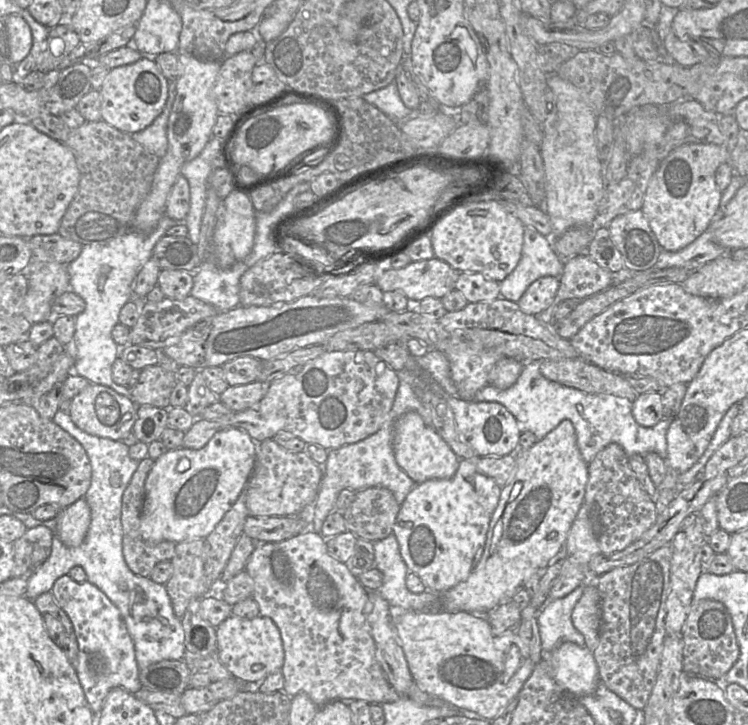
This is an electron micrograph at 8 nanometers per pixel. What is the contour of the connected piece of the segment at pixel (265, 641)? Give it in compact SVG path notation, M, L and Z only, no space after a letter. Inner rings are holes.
M231 614L216 627L216 637L220 661L245 686L257 686L283 666L285 654L280 630L269 617L259 615L244 619Z

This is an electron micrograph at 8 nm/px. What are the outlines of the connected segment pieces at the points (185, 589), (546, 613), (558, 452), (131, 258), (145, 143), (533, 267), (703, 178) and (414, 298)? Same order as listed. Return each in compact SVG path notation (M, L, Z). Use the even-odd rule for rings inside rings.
M204 539L179 542L171 559L173 574L165 585L179 619L192 599L202 598L211 590L204 570L204 543Z
M590 576L583 584L563 598L550 600L537 616L542 650L550 654L564 642L585 647L585 641L573 626L571 613L583 594L584 587L592 585L597 576Z
M568 419L562 420L556 428L549 432L543 439L537 441L529 449L525 451L519 451L517 449L515 460L517 463L516 473L512 481L501 488L499 502L491 516L491 520L489 523L486 542L481 559L479 560L476 567L472 570L467 580L457 584L453 588L439 595L438 608L442 610L437 611L466 611L477 615L487 615L500 604L512 600L512 597L517 592L517 590L521 587L524 587L523 585L525 581L531 575L535 574L536 572L543 572L546 567L551 563L551 559L559 552L562 545L566 542L568 532L570 531L572 523L576 518L576 515L582 503L584 502L585 490L589 477L588 463L583 460L580 450L577 446L577 437L572 422Z
M165 214L151 233L130 230L106 245L83 246L80 255L67 265L70 290L85 301L84 311L75 316L73 371L90 383L105 385L121 395L132 397L132 391L126 385L119 385L112 379L112 365L120 352L120 346L112 337L112 330L119 323L122 307L134 299L133 286L137 274L152 257L156 243L176 225L177 222Z
M169 82L168 98L162 113L148 127L131 134L134 141L160 159L166 154L168 149L167 126L175 97L176 82Z
M524 226L520 261L499 283L500 297L517 303L535 280L545 276L560 278L565 260L556 254L549 237L541 235L532 227Z
M684 144L675 148L660 164L649 181L641 211L647 218L662 249L676 252L694 242L710 226L719 209L722 192L715 182L715 173L722 163L731 163L731 152L724 145Z
M433 257L410 262L400 269L385 269L376 285L383 292L402 292L413 305L426 297L444 297L455 289L459 274L446 262Z

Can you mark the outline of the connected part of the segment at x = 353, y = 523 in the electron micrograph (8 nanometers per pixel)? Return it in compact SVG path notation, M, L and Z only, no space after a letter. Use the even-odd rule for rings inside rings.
M384 487L357 491L354 501L343 512L346 530L357 538L375 542L393 533L400 504Z

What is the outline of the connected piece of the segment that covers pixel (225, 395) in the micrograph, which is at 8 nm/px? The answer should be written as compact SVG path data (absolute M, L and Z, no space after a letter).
M254 381L245 385L230 386L218 396L233 412L243 411L258 404L266 395L269 383Z

